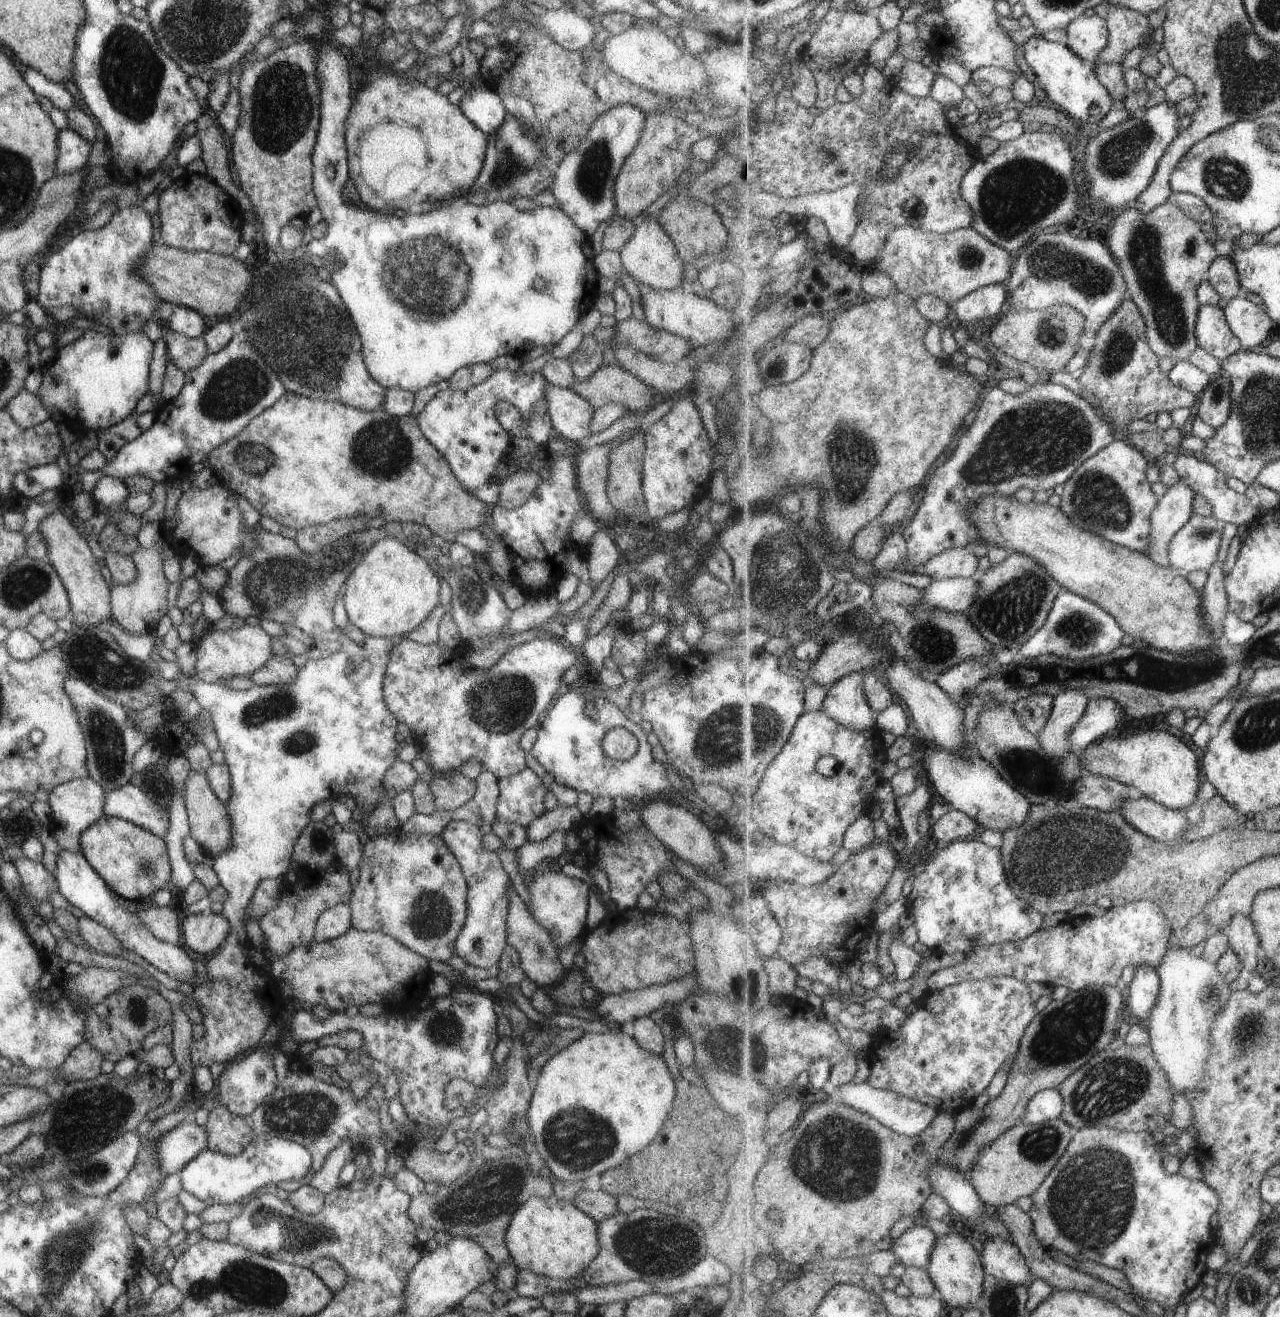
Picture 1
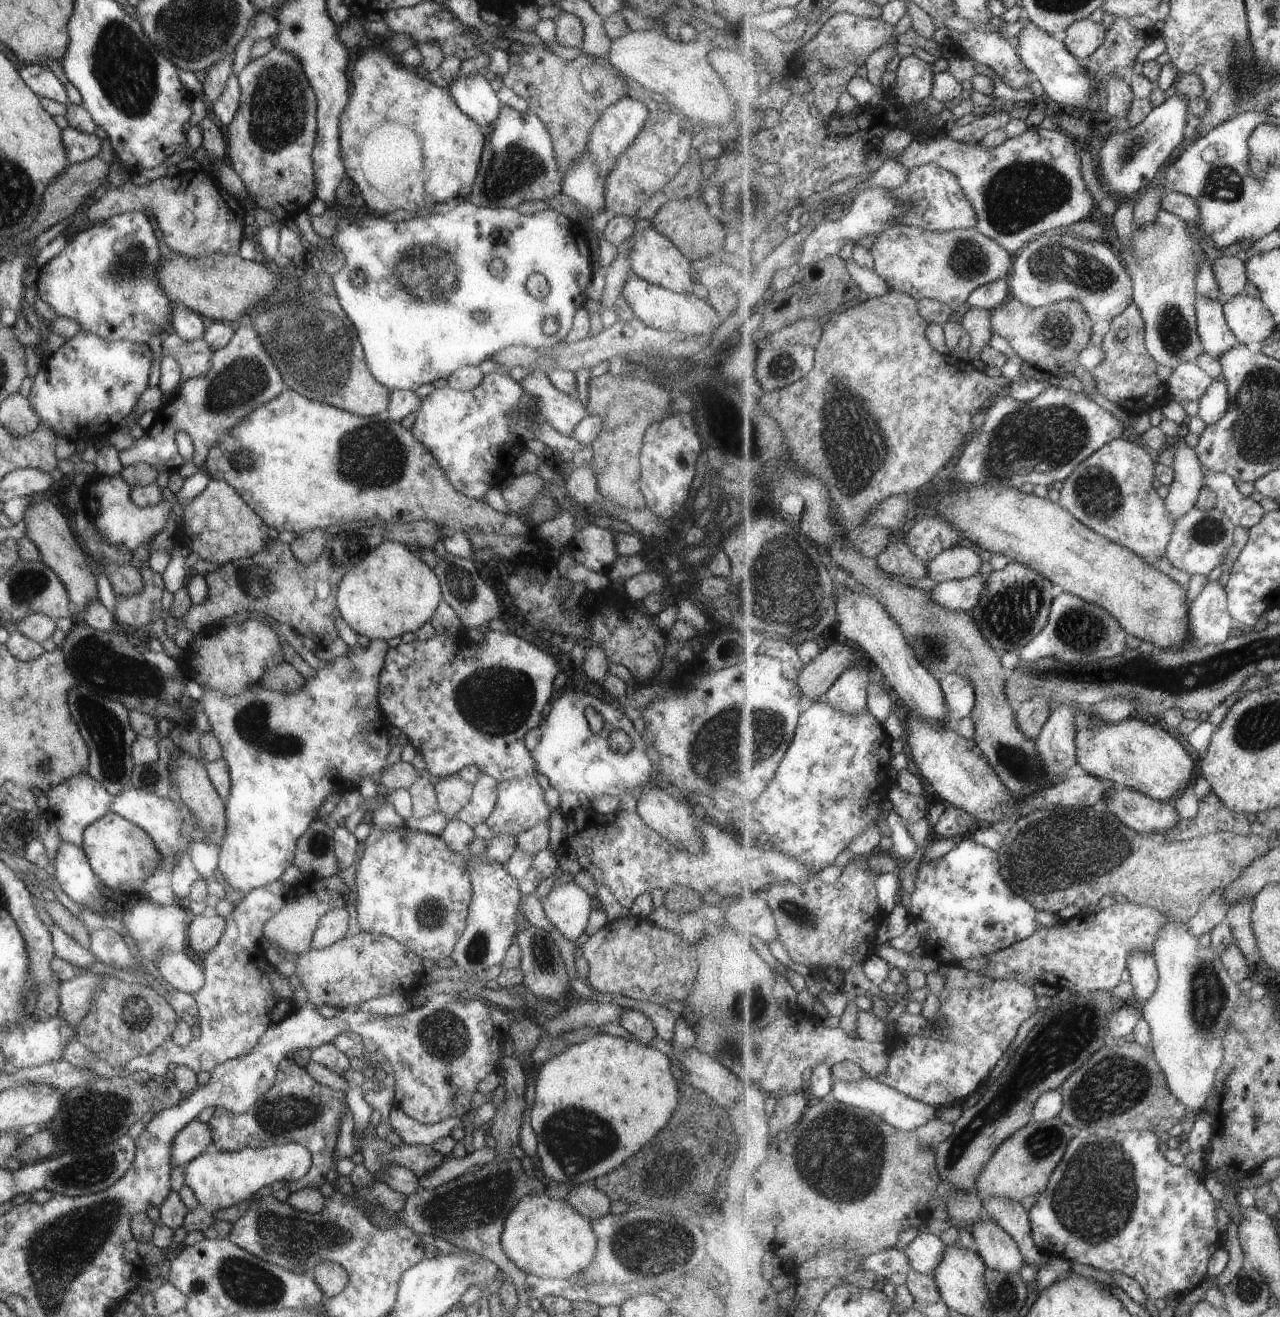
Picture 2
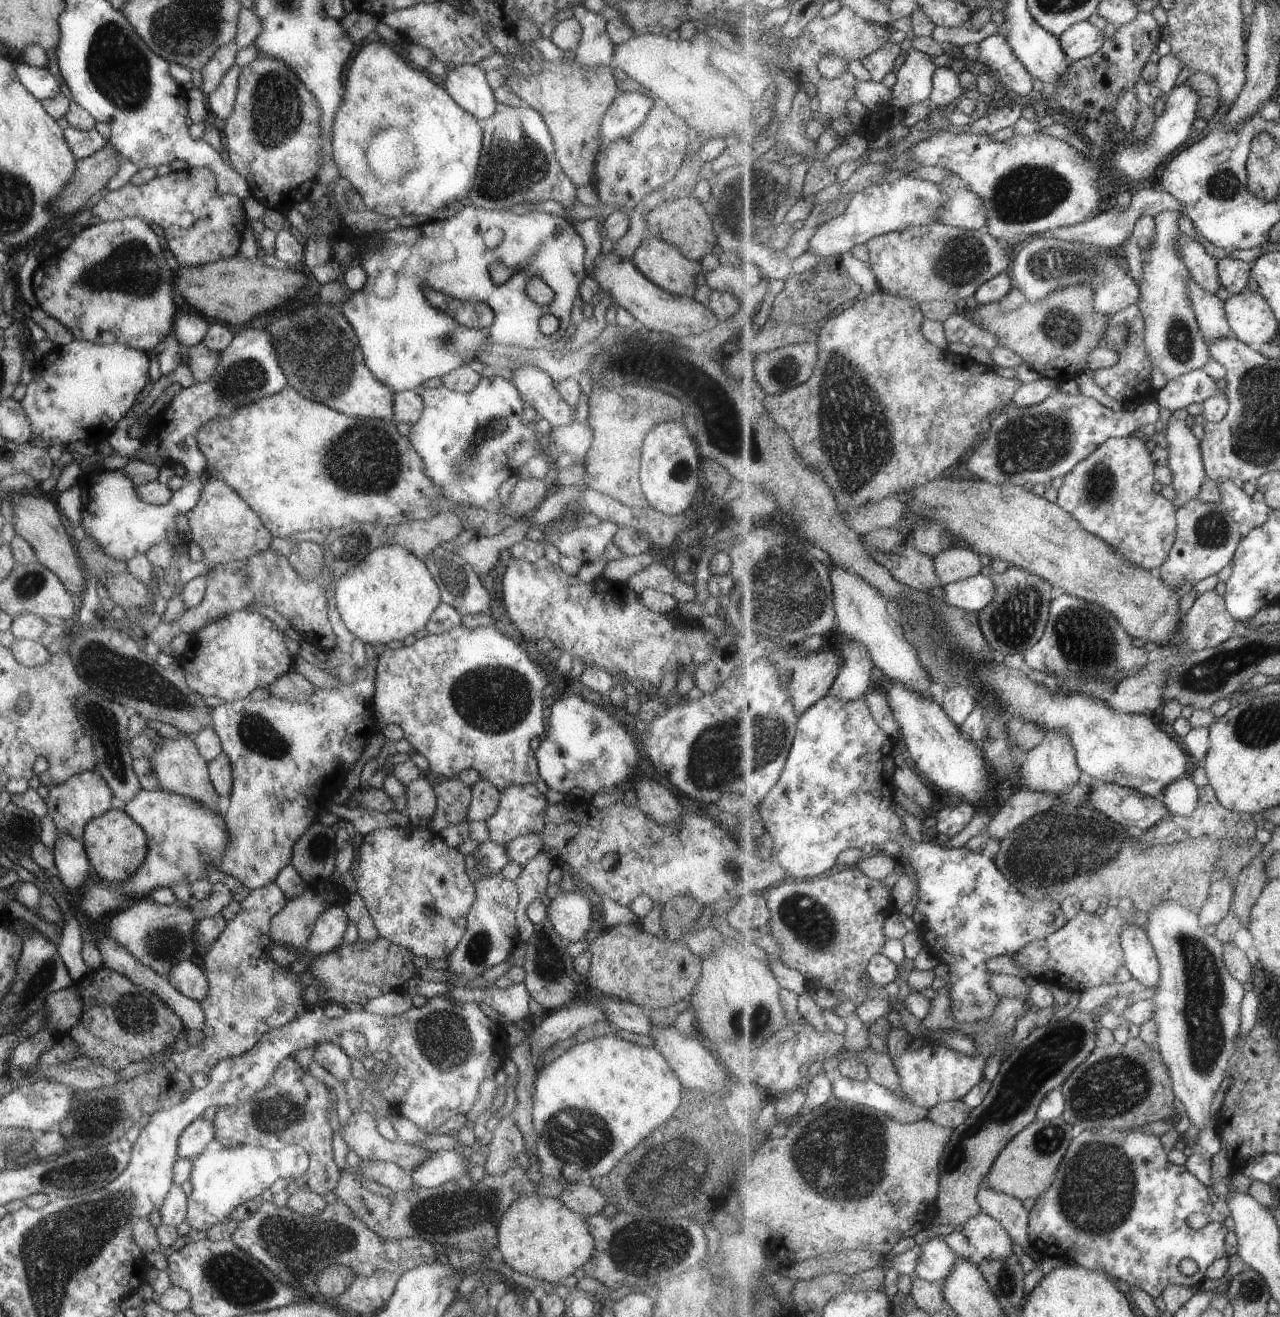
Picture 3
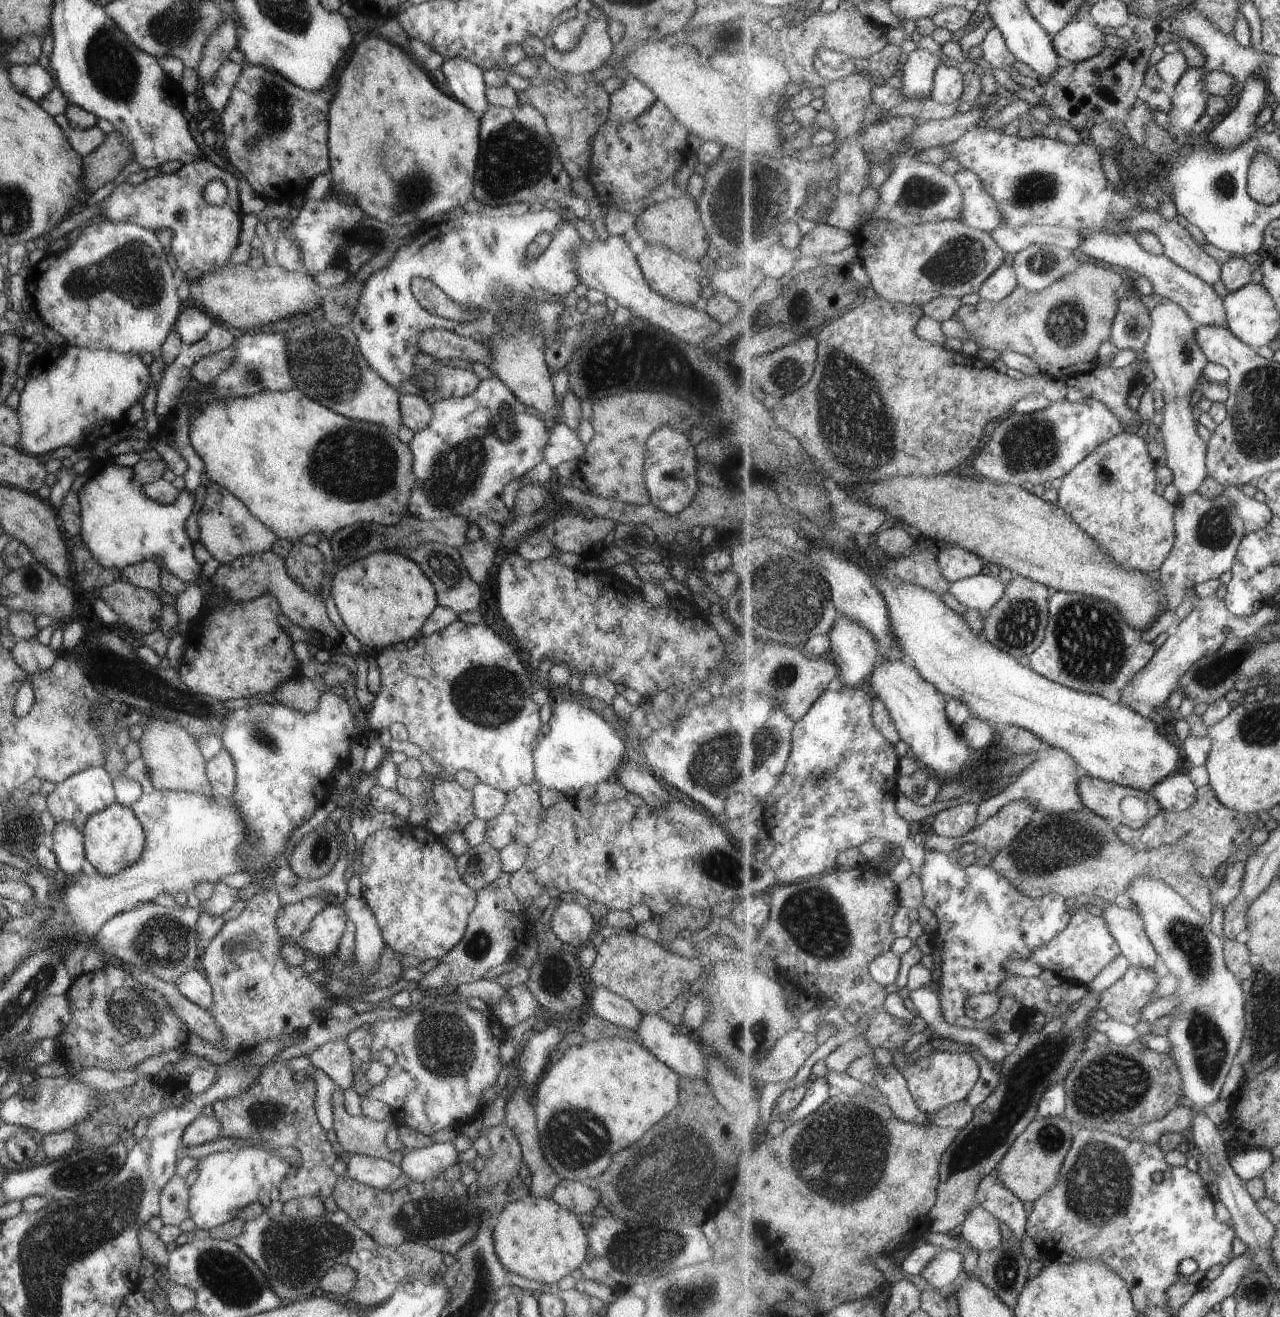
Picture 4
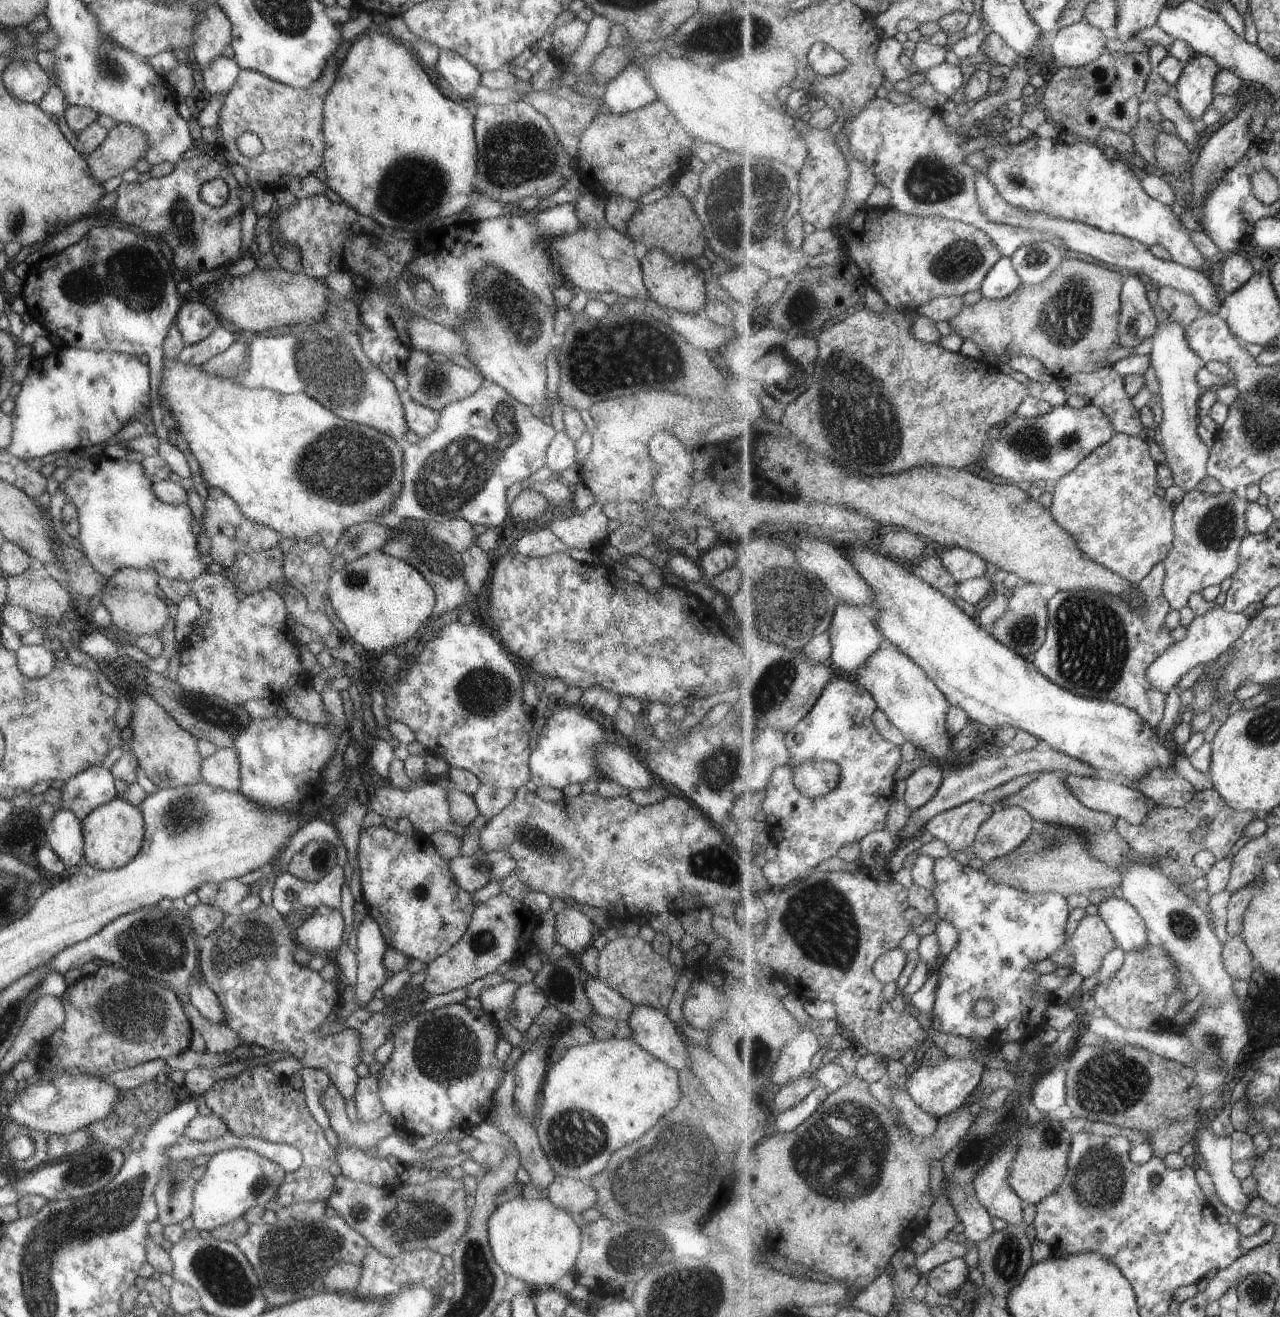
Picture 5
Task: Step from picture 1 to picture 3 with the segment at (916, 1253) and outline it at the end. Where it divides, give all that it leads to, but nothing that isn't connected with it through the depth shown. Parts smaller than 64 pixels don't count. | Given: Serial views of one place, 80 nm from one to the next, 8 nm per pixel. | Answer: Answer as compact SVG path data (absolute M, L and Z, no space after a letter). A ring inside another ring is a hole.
M935 1237L922 1245L922 1257L916 1275L936 1285L942 1285L953 1272L957 1261L958 1256L946 1241Z

